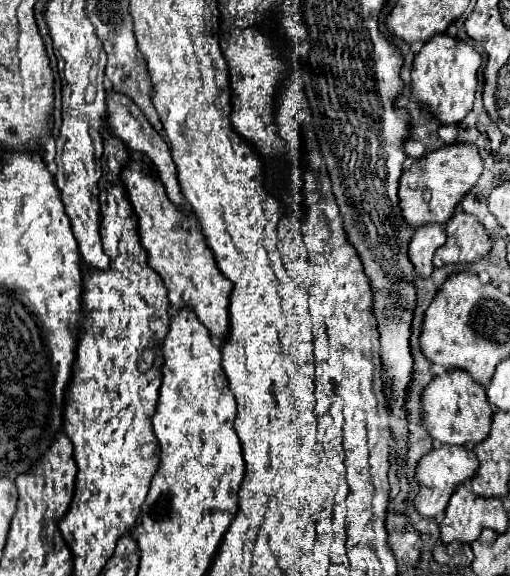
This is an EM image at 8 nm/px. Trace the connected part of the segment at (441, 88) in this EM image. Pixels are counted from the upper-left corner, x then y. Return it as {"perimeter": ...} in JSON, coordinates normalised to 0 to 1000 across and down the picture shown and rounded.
{"perimeter":[[[853,61],[829,78],[810,106],[806,120],[806,165],[814,175],[841,186],[865,217],[896,217],[927,186],[935,155],[935,123],[943,116],[943,95],[931,82],[880,61]]]}

